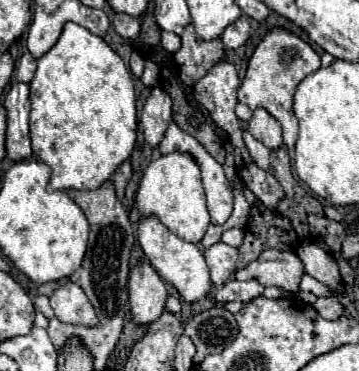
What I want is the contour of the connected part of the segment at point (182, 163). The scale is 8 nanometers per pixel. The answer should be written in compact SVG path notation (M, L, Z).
M171 152L153 160L143 172L137 190L137 206L141 216L155 214L173 234L177 234L185 242L197 244L209 228L209 212L197 160L189 152Z

